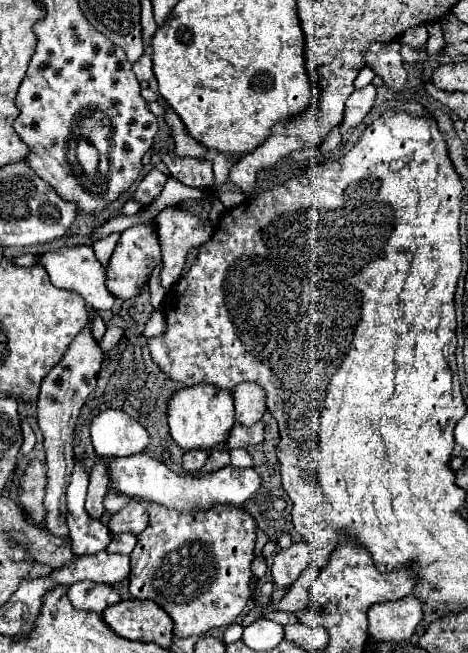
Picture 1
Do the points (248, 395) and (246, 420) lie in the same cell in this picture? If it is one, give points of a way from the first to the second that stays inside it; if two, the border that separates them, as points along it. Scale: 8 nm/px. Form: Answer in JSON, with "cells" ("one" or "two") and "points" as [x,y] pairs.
{"cells":"one","points":[[247,408]]}

